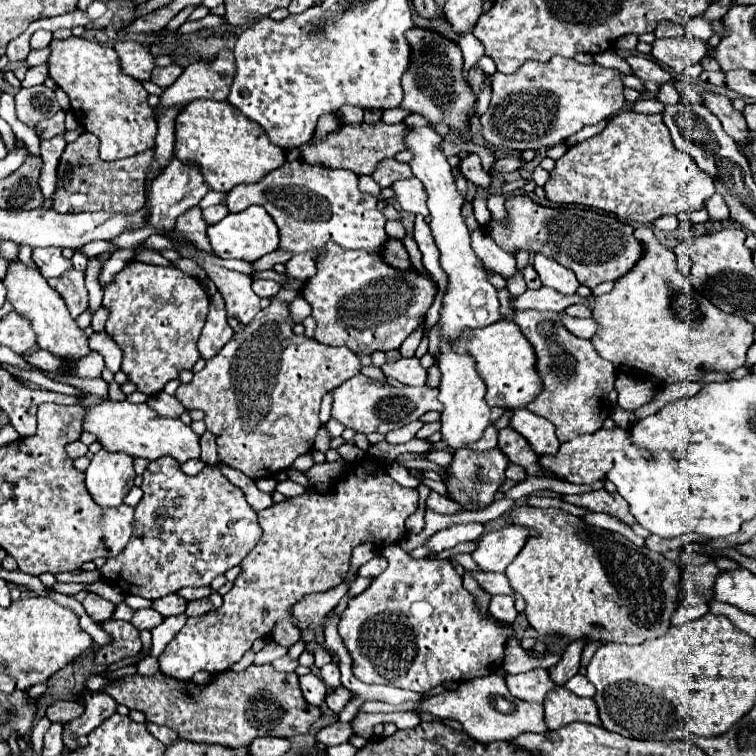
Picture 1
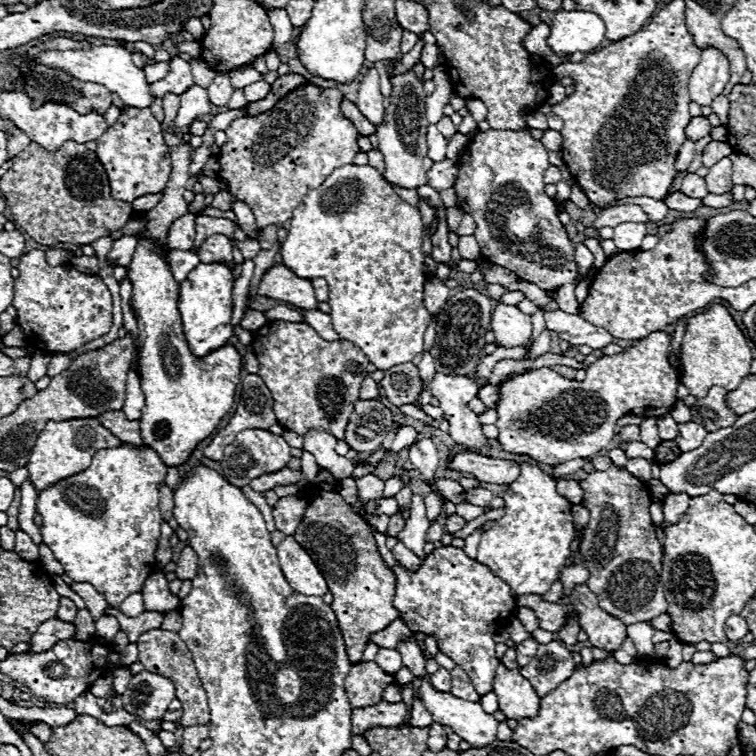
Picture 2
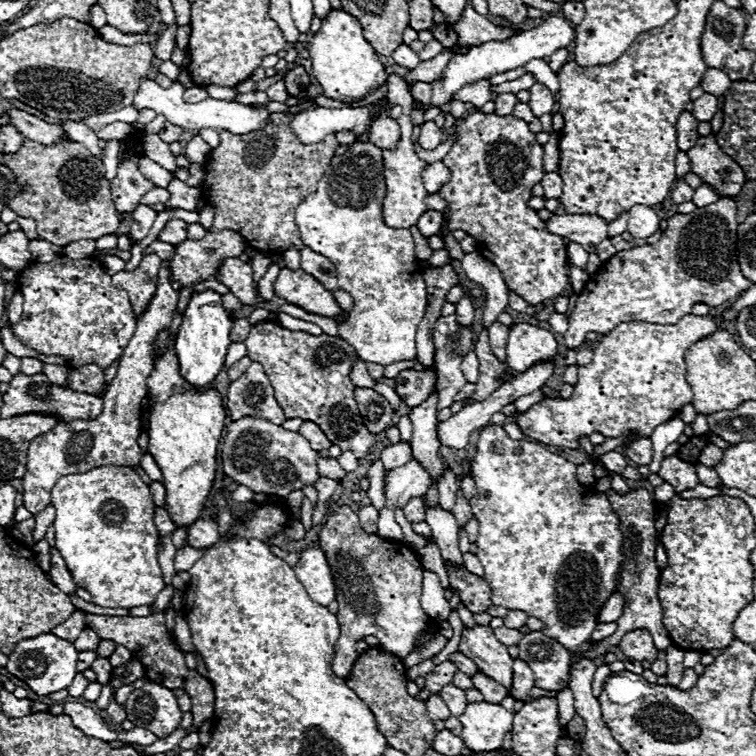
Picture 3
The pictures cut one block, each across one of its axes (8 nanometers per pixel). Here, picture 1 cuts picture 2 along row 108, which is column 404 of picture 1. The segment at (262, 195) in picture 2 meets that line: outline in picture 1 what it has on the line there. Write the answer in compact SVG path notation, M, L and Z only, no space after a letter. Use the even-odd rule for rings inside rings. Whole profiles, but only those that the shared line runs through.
M328 244L316 276L304 282L300 296L312 306L316 340L320 344L346 346L356 354L372 354L376 350L398 350L400 344L422 326L436 292L438 286L430 272L418 272L414 268L396 272L382 256Z

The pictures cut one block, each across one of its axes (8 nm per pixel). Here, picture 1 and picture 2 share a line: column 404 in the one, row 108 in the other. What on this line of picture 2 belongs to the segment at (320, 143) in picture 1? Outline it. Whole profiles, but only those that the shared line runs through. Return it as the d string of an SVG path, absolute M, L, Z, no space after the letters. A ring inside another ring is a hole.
M124 108L118 122L106 130L98 140L96 154L108 174L112 198L122 202L132 202L146 194L158 194L166 188L172 172L170 150L162 136L160 122L152 116L150 110Z

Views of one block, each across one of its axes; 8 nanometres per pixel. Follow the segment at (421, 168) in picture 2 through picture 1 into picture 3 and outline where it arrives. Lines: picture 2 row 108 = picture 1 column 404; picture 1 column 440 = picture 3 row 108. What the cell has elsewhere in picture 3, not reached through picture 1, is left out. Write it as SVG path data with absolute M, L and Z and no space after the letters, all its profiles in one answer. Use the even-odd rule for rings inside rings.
M390 74L386 84L388 84L388 98L390 98L390 102L396 102L396 104L404 106L404 112L408 112L408 106L412 104L414 98L408 92L408 84L402 80L402 76Z

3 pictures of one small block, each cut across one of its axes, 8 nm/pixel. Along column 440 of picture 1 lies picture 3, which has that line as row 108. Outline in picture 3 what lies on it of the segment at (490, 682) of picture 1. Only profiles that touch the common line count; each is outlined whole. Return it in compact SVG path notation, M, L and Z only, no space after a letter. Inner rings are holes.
M704 94L698 100L694 100L694 118L698 122L710 122L712 116L718 112L718 98L714 94Z

